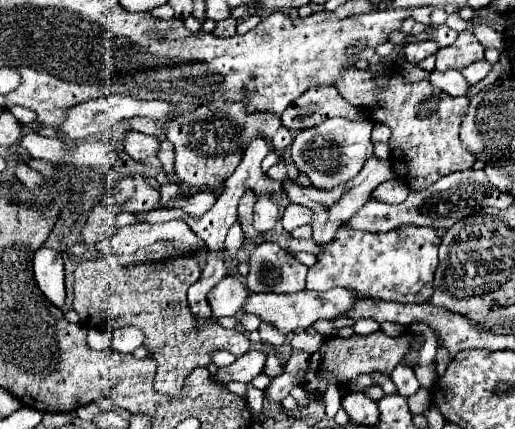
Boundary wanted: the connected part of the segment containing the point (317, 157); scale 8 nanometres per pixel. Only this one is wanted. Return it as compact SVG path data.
M341 117L325 119L323 123L303 129L297 133L291 145L291 159L299 173L305 173L313 187L317 189L333 189L341 183L347 183L353 179L365 161L373 155L373 143L369 139L371 135L371 121L349 121Z

